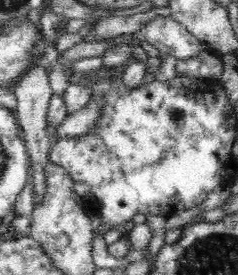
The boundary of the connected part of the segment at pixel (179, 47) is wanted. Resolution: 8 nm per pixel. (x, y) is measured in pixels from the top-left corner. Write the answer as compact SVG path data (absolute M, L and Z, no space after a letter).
M156 16L145 24L144 28L136 32L142 42L152 45L160 53L170 54L179 60L190 60L201 54L201 43L186 29L181 26L172 16Z

